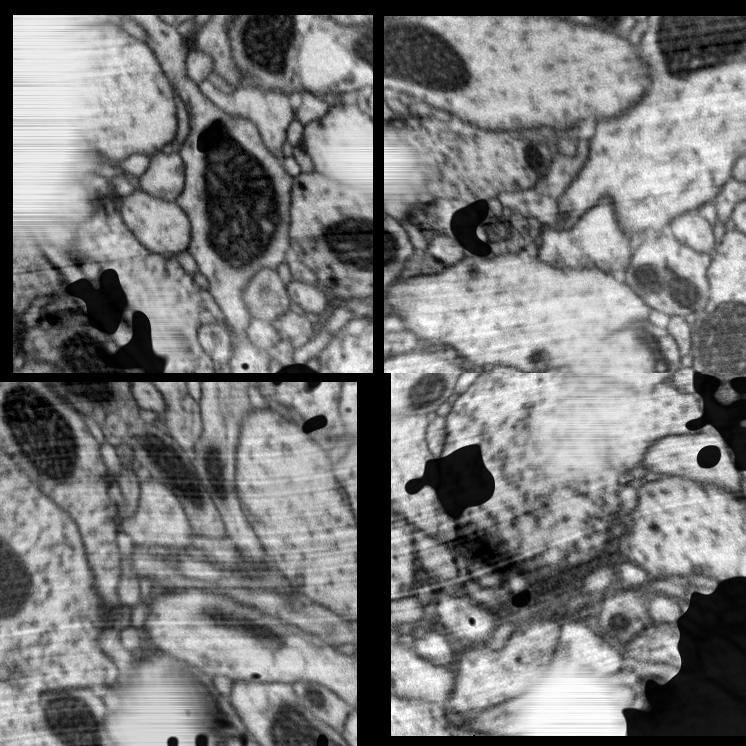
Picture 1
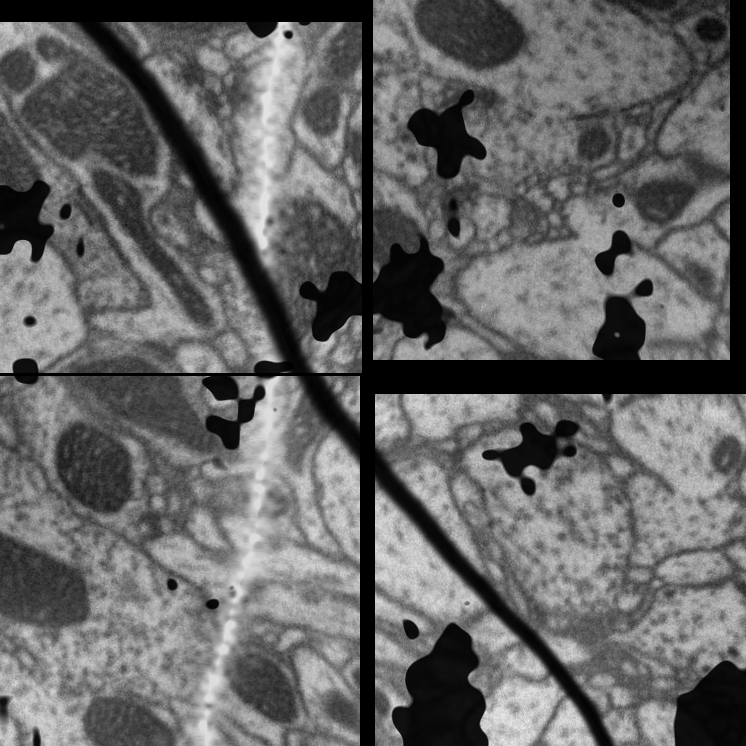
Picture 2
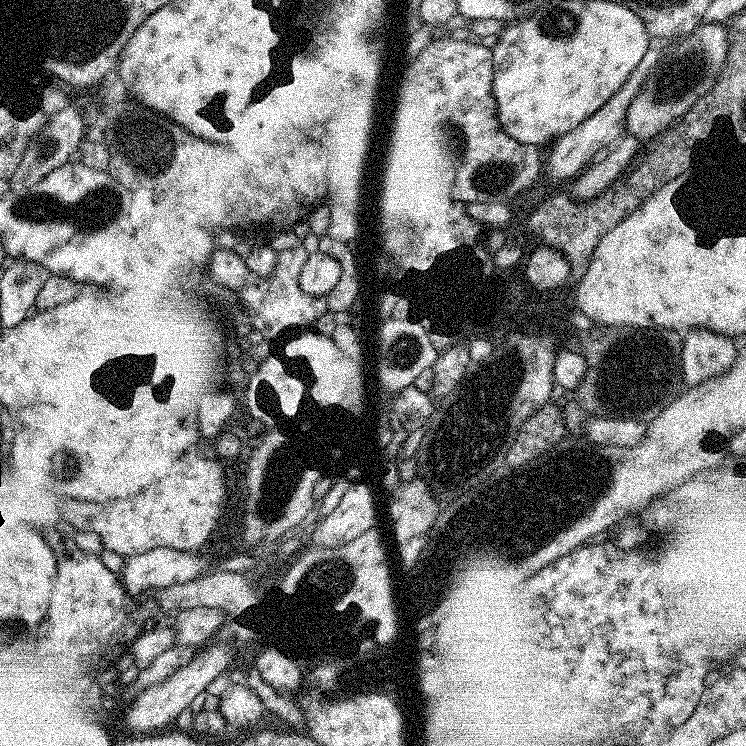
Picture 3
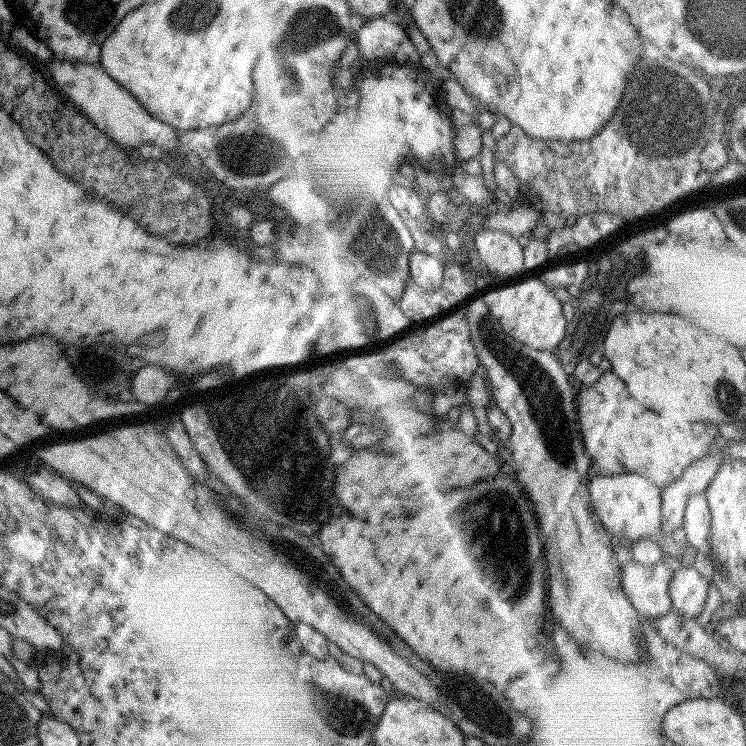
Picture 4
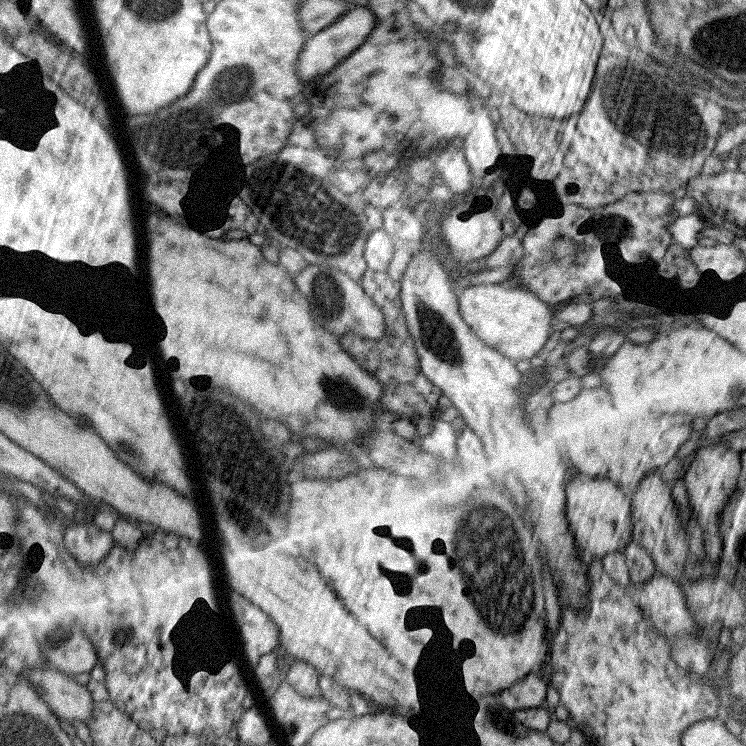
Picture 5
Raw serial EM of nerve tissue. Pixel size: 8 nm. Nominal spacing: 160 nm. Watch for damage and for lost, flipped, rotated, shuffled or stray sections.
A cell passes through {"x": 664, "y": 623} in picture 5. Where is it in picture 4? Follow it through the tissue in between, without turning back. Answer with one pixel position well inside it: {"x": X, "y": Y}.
{"x": 647, "y": 589}

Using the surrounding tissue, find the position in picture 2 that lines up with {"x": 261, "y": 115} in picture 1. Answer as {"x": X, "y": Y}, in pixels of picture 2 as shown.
{"x": 316, "y": 141}

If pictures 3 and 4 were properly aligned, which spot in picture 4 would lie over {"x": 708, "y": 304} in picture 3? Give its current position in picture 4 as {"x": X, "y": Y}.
{"x": 30, "y": 335}

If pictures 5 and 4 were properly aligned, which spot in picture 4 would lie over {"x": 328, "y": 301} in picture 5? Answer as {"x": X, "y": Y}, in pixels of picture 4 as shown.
{"x": 376, "y": 316}

